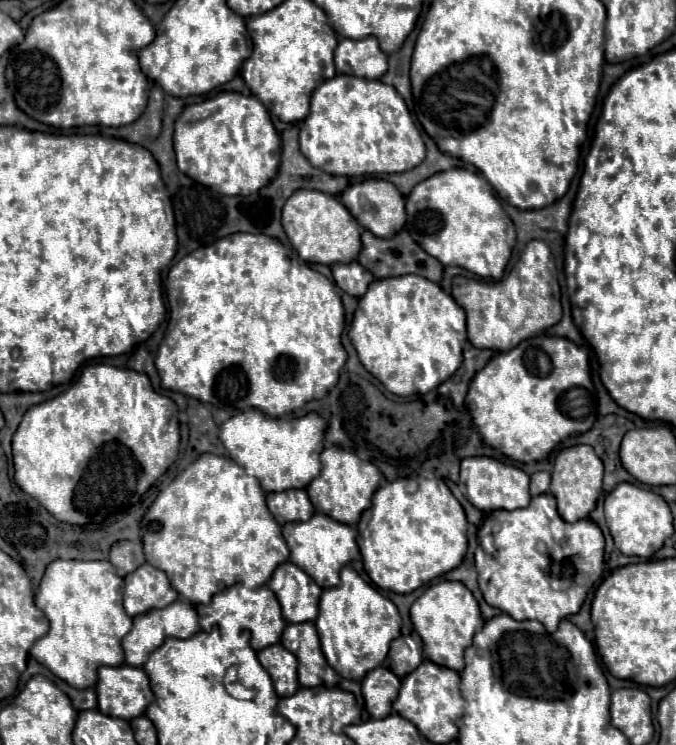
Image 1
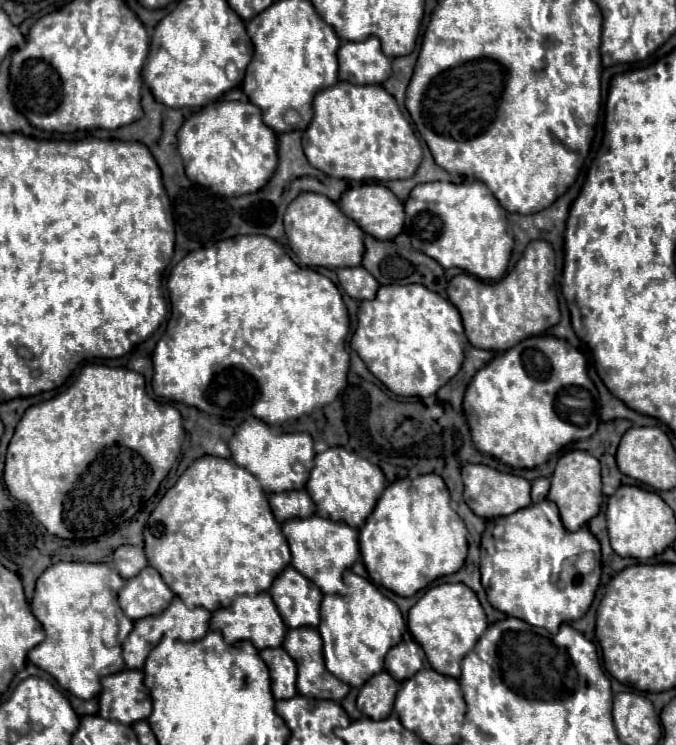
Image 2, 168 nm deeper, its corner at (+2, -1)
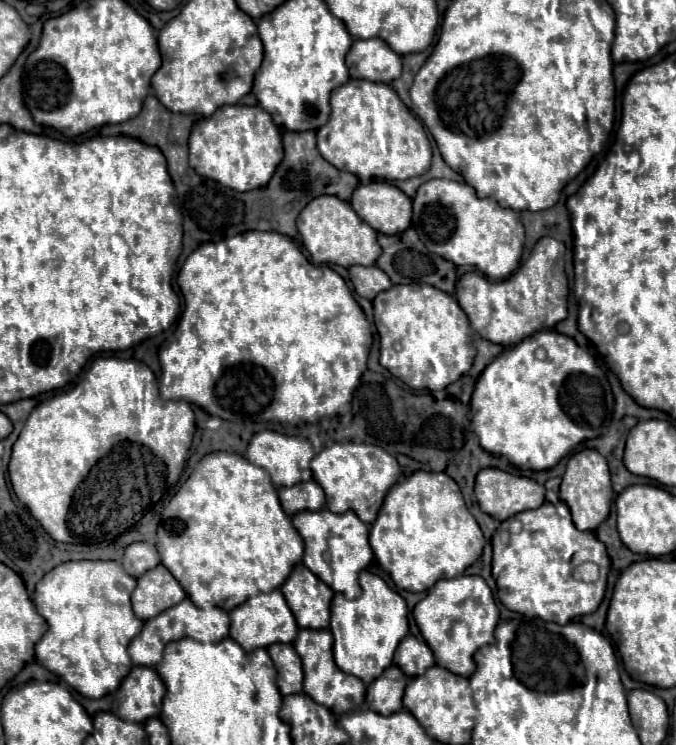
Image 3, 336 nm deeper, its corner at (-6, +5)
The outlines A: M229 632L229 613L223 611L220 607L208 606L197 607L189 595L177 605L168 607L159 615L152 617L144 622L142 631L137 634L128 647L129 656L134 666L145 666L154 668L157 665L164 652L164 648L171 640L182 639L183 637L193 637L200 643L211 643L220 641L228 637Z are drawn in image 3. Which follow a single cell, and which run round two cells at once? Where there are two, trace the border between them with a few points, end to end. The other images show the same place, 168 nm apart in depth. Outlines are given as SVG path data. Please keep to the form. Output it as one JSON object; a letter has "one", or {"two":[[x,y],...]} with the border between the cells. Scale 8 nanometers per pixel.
{"A":"one"}

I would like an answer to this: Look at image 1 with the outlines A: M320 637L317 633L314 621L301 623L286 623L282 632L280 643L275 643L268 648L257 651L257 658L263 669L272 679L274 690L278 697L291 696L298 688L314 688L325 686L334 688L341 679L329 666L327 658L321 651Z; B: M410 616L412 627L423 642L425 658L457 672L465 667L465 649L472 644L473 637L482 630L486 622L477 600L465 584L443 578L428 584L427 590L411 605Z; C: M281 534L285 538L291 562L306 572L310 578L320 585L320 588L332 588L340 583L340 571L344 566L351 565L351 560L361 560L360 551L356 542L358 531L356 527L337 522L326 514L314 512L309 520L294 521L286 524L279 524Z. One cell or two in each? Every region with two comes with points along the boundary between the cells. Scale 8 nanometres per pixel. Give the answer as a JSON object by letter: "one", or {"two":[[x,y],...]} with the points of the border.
{"A":{"two":[[279,643],[296,657],[297,681],[300,686]]},"B":"one","C":"one"}

